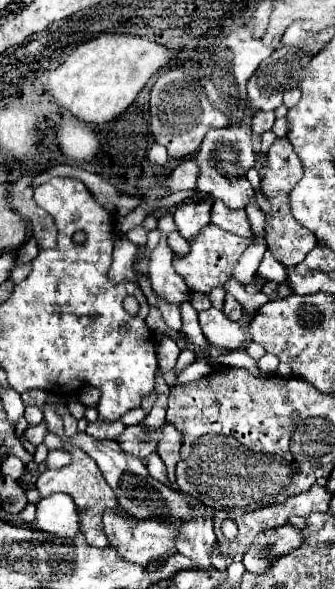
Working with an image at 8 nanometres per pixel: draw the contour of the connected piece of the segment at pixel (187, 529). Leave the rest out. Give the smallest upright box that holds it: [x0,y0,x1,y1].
[177,504,215,570]

